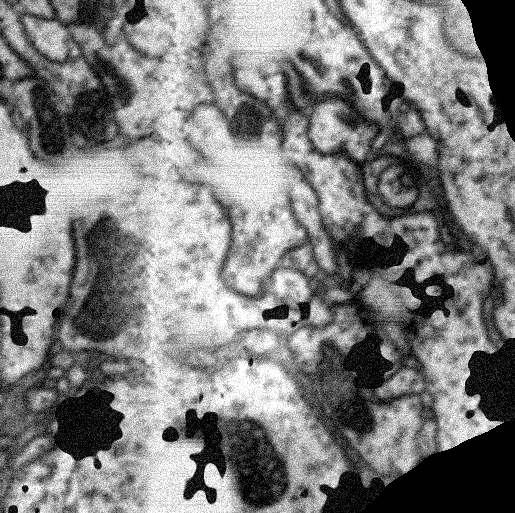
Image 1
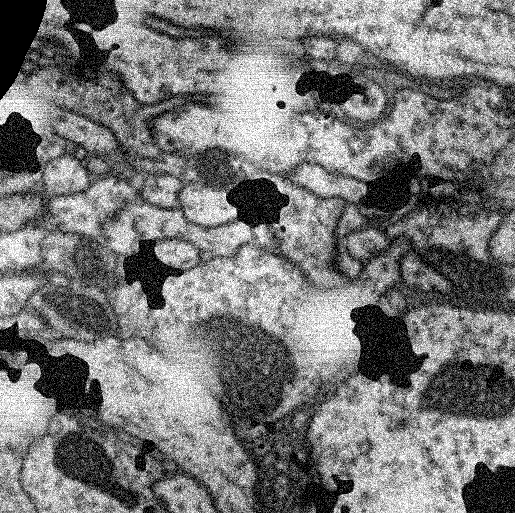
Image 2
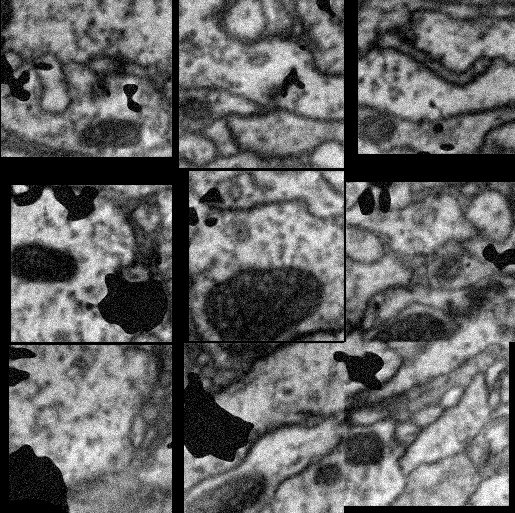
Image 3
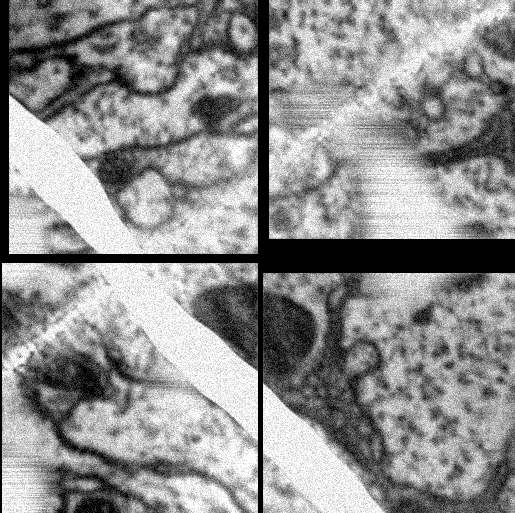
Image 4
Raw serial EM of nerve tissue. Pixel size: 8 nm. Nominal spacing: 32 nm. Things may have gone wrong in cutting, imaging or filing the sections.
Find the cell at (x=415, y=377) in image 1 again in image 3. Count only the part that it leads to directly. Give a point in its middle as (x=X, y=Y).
(x=55, y=99)

